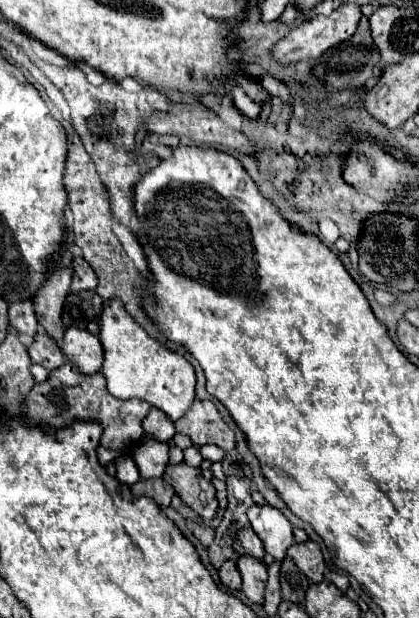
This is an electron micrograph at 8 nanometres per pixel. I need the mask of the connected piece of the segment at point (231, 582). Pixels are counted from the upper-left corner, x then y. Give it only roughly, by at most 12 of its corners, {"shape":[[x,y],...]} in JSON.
{"shape":[[235,559],[221,565],[219,577],[227,589],[241,589]]}

